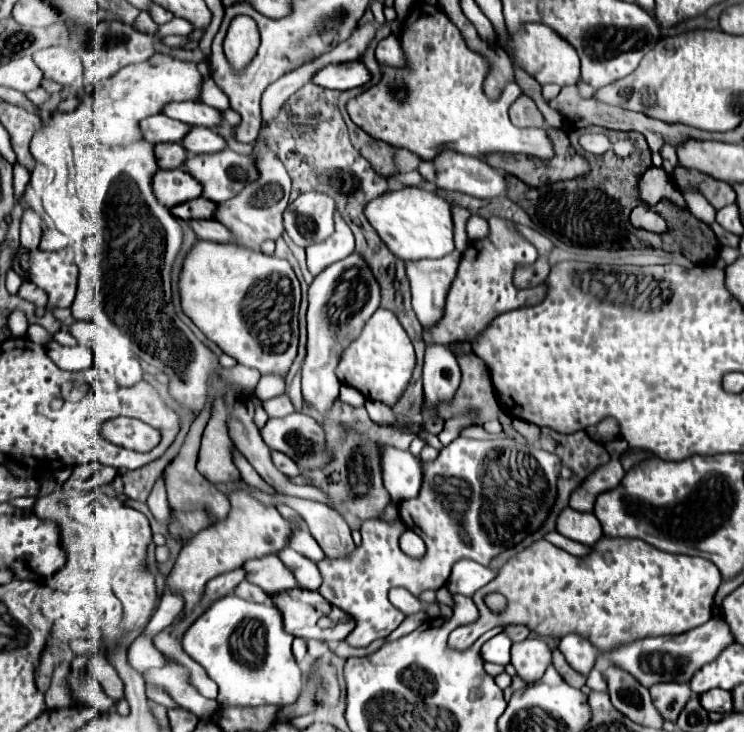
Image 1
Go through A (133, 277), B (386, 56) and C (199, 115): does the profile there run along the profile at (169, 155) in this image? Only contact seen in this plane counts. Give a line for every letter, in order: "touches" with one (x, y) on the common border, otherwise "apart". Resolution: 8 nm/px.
A: touches (155, 158)
B: apart
C: apart

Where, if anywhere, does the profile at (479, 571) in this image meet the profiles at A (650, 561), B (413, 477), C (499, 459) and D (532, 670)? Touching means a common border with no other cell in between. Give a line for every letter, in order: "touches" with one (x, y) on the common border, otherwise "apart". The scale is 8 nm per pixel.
A: touches (483, 586)
B: apart
C: touches (470, 560)
D: apart

